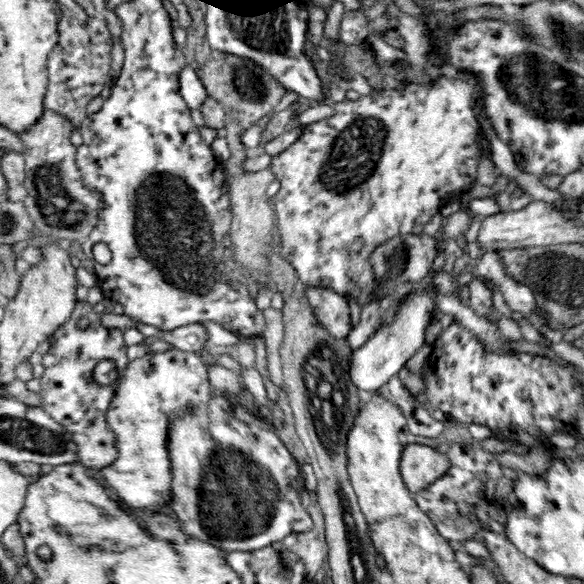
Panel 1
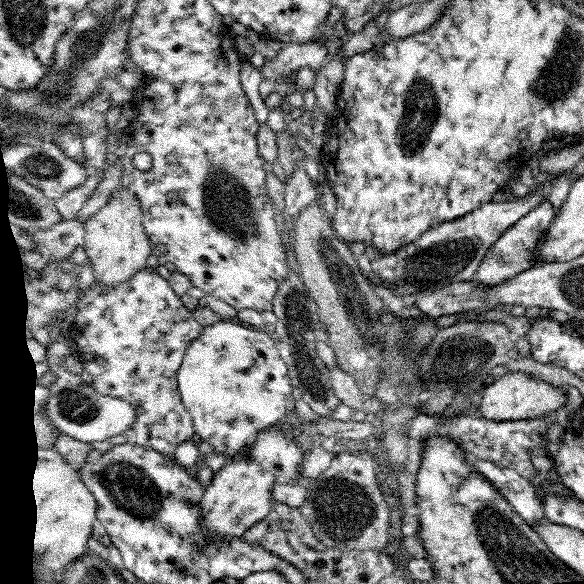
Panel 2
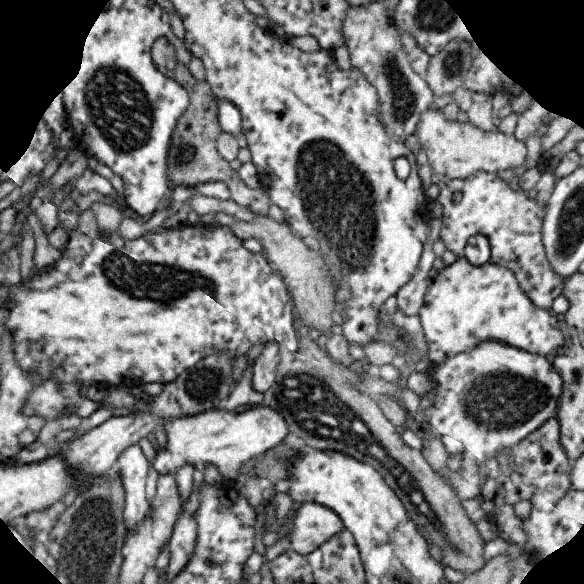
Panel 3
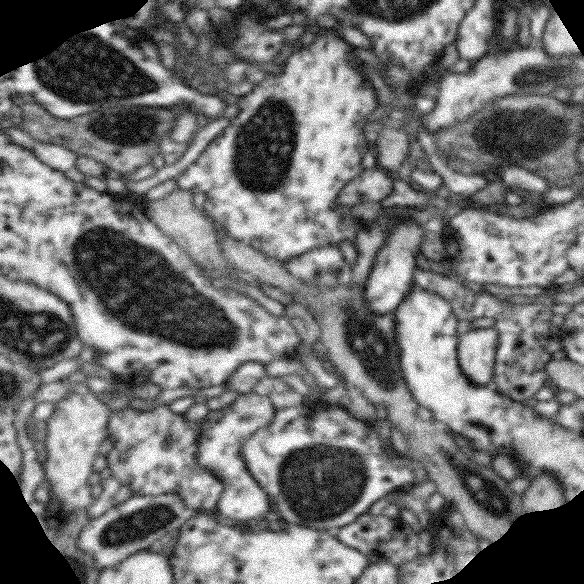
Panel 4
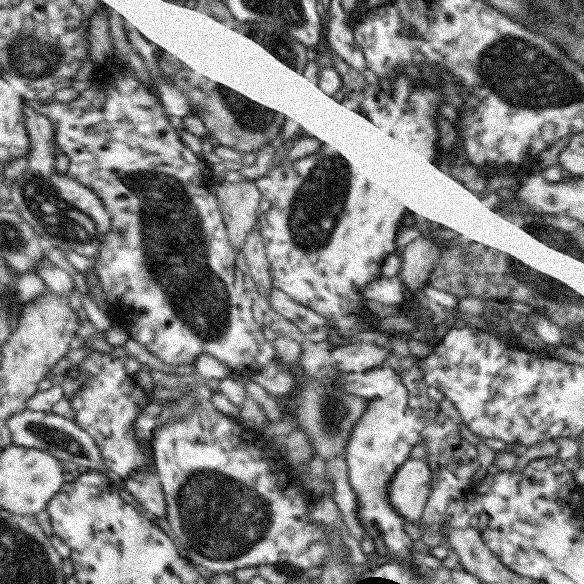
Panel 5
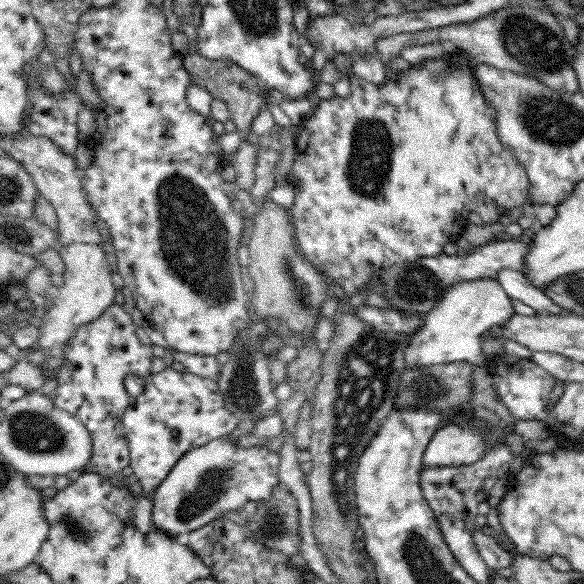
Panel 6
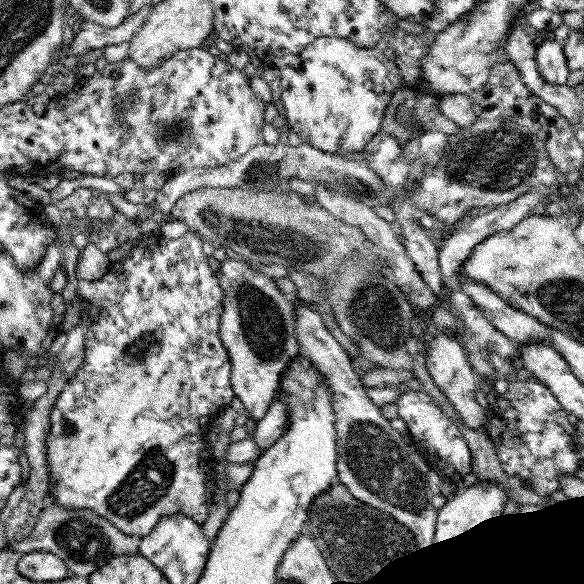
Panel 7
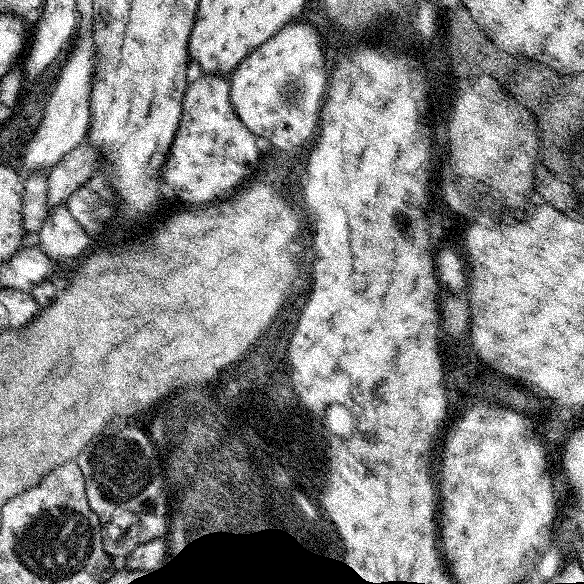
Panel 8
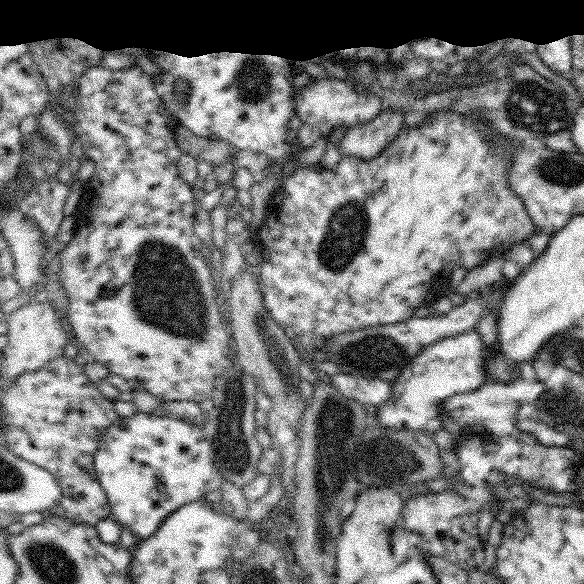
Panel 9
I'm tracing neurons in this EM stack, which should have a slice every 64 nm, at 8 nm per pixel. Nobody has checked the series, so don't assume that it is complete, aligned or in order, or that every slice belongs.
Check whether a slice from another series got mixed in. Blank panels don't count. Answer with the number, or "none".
8

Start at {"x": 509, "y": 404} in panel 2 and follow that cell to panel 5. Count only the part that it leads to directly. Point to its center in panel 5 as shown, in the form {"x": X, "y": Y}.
{"x": 411, "y": 490}

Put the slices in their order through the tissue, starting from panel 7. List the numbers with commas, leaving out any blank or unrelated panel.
7, 2, 9, 6, 3, 1, 4, 5

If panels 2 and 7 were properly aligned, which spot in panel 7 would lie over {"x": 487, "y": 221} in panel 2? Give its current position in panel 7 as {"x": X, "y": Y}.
{"x": 250, "y": 382}

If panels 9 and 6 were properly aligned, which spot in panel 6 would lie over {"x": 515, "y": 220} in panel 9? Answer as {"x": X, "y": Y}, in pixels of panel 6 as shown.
{"x": 521, "y": 184}

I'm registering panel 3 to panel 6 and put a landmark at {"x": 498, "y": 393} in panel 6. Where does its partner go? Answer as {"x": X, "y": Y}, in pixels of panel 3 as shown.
{"x": 246, "y": 518}

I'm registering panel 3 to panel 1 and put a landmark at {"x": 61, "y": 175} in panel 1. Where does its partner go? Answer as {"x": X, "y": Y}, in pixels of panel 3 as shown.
{"x": 378, "y": 76}

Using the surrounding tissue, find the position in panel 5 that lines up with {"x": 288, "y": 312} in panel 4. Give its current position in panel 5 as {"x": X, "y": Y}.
{"x": 277, "y": 342}

